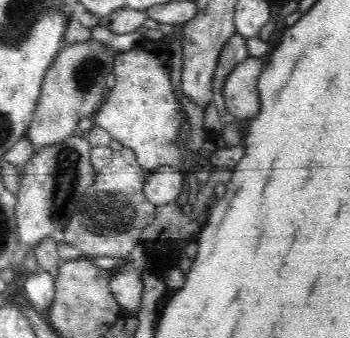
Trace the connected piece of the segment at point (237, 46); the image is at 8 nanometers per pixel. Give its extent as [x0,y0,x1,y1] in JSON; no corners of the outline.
[211,33,250,126]

